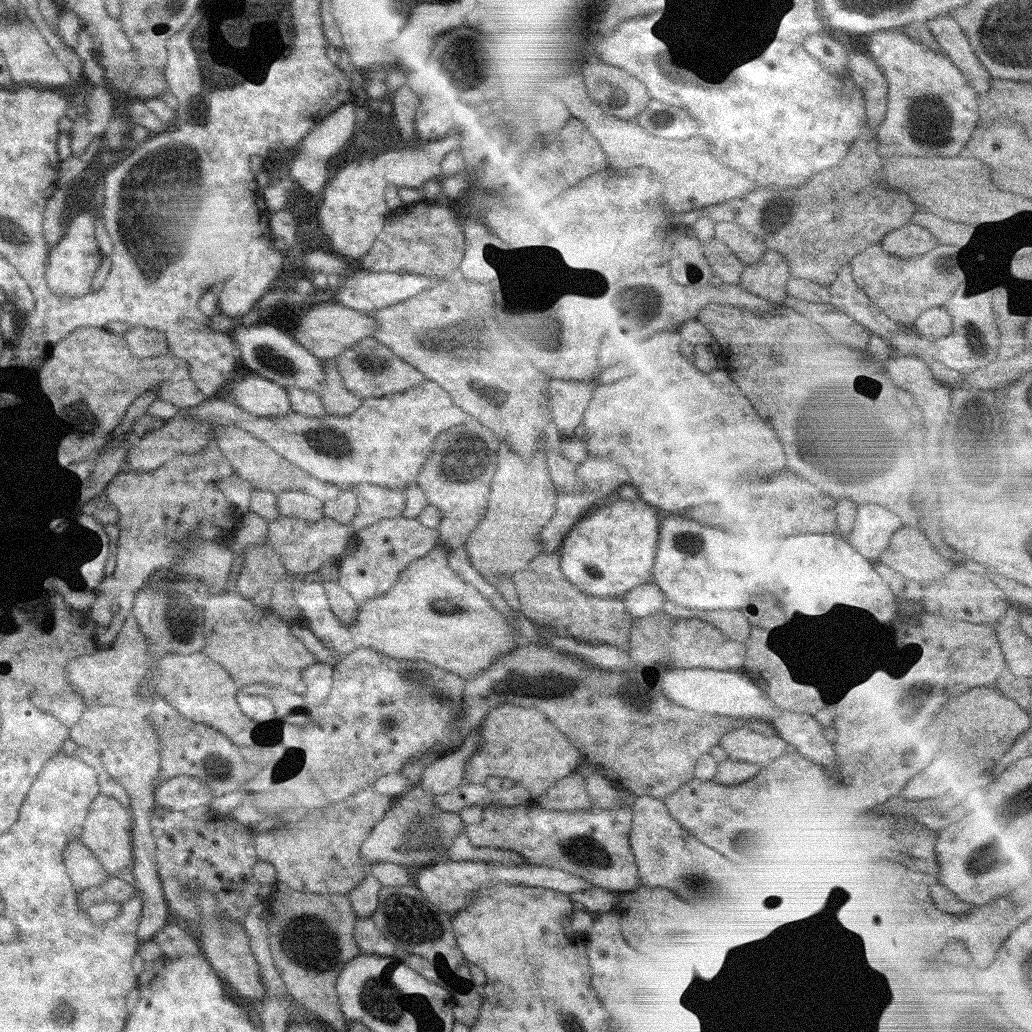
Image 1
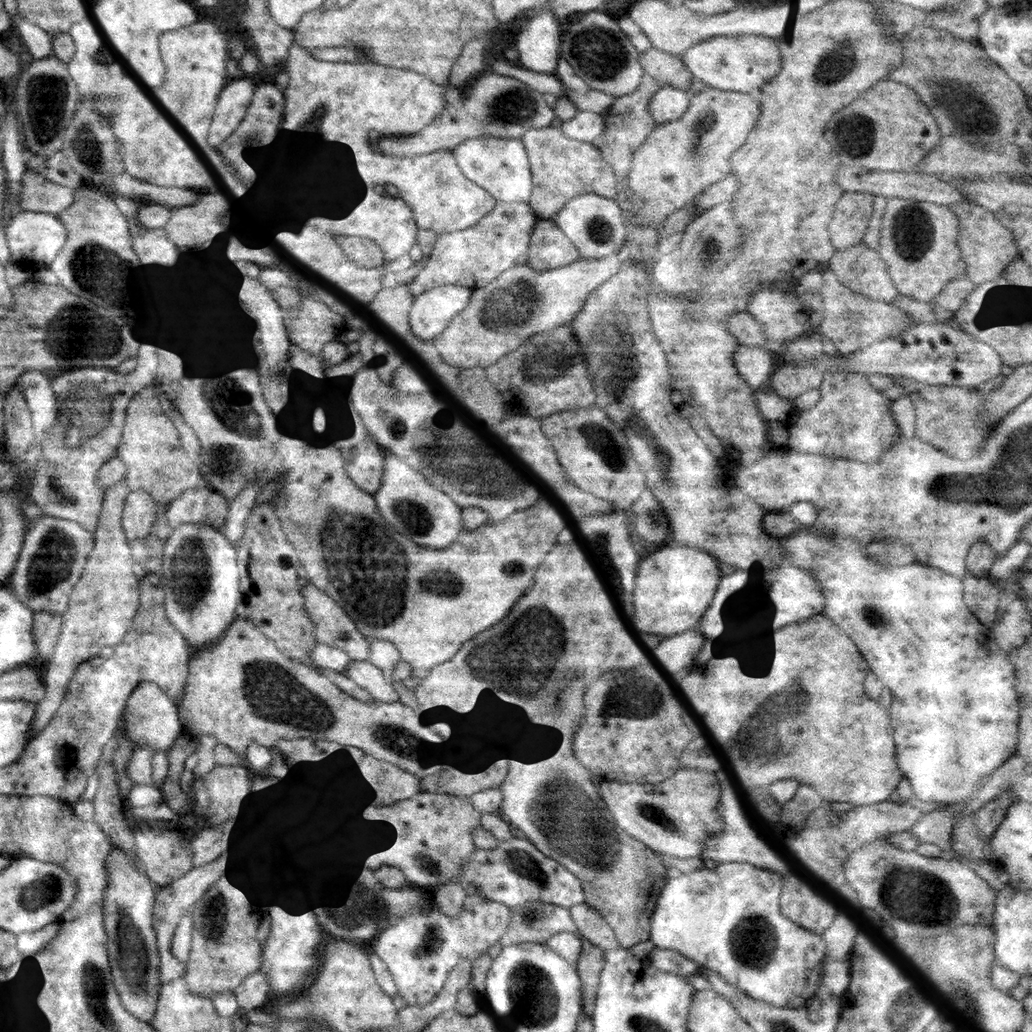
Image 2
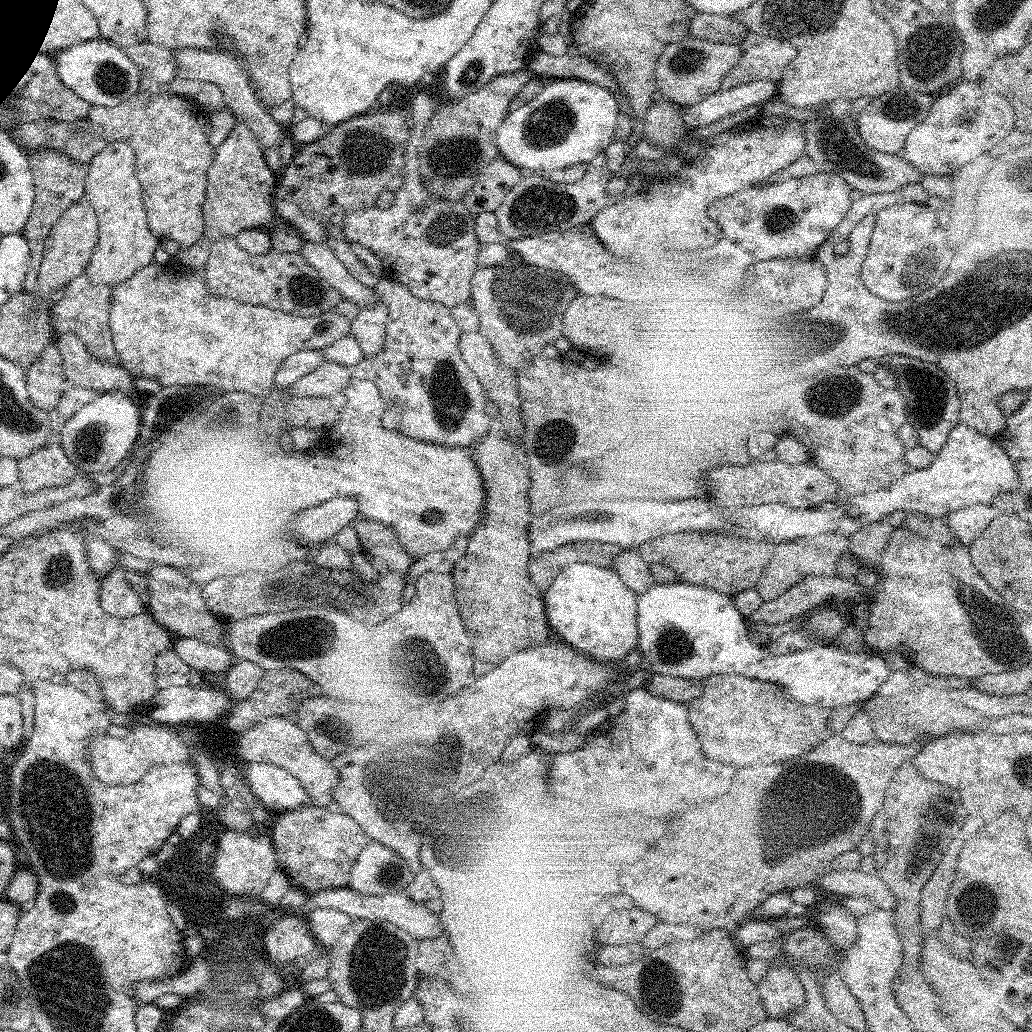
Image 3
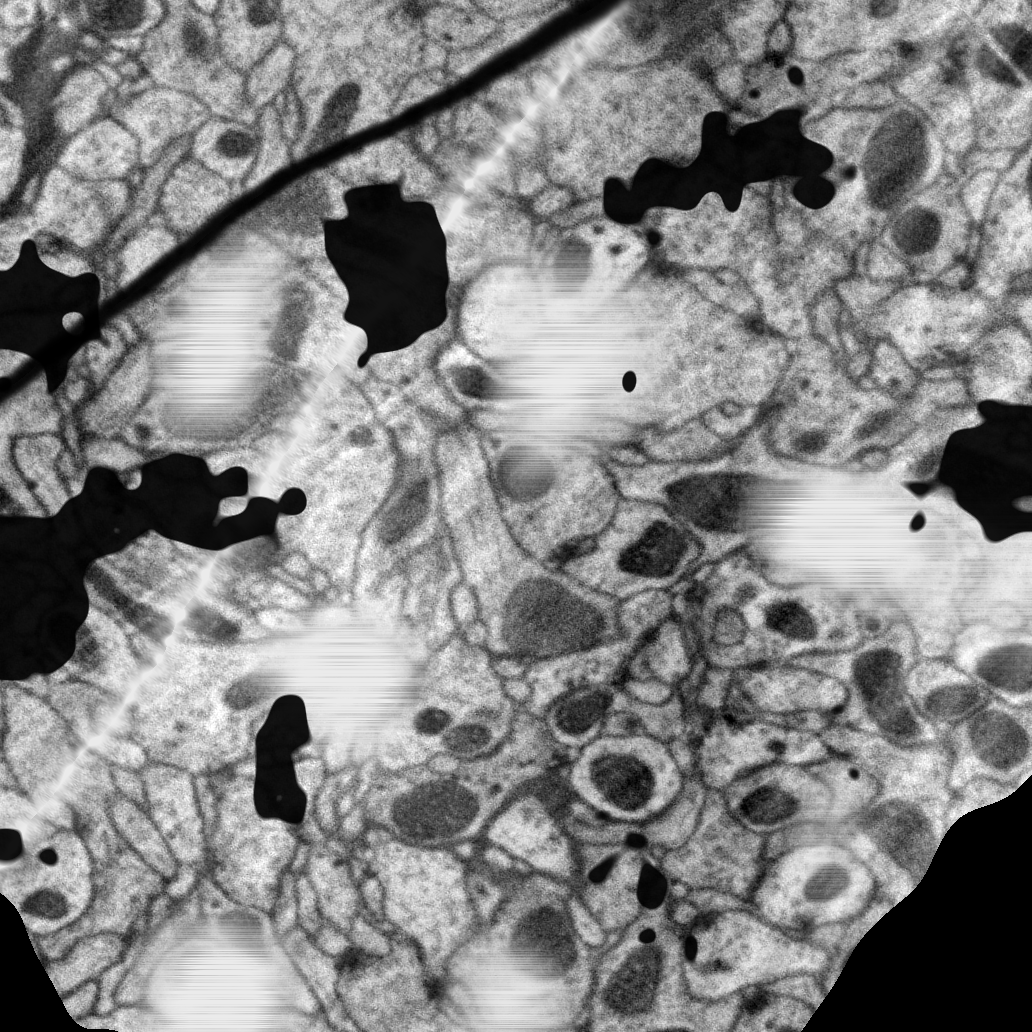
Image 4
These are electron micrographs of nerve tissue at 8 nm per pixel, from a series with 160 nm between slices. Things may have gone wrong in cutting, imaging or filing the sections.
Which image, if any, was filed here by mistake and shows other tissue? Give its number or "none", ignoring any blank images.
none

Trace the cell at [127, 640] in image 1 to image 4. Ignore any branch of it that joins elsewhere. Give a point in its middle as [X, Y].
[197, 702]

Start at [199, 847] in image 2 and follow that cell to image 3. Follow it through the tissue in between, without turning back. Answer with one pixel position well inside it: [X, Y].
[152, 58]

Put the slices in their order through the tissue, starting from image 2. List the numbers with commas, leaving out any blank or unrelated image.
2, 4, 3, 1

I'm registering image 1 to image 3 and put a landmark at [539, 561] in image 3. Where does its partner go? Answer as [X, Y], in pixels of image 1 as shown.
[532, 594]

